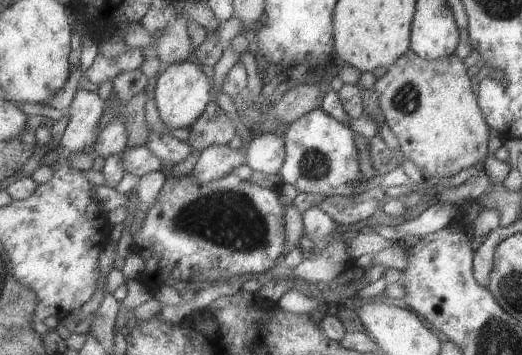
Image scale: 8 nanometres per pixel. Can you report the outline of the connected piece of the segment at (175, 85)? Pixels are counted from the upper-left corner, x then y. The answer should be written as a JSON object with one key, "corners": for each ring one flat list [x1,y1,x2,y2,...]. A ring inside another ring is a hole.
{"corners":[[182,61,164,66,154,84,153,96,161,122,170,131,175,128,189,128,211,101,210,89,210,79,202,73,199,65]]}

